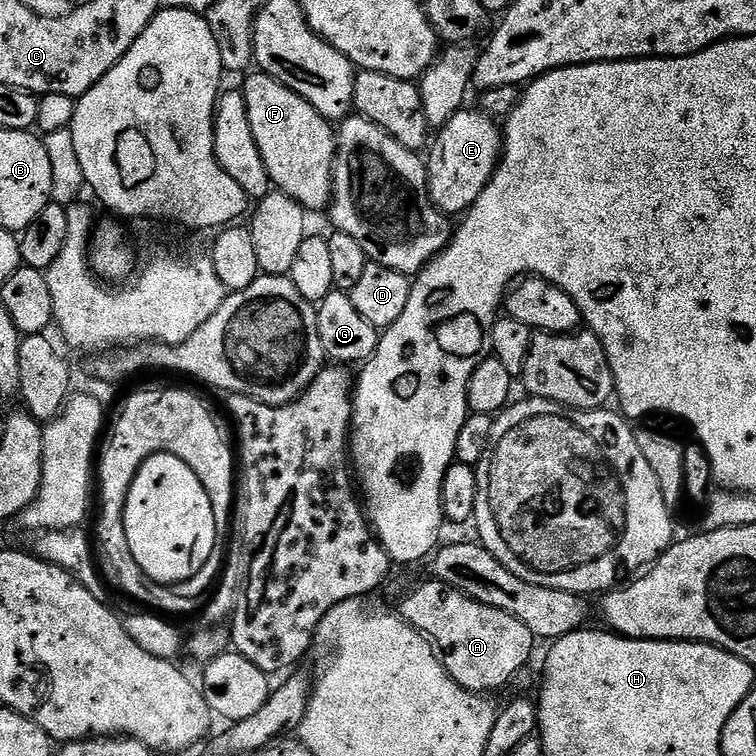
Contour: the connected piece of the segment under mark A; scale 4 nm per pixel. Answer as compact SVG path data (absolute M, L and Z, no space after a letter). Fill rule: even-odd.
M435 578L418 585L401 602L398 612L409 626L428 637L442 657L450 678L467 692L493 694L498 691L527 666L538 645L537 637L526 630L518 618L510 618L510 614L494 610L494 606L472 600Z

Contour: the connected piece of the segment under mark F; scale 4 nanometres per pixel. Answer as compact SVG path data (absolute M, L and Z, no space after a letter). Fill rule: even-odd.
M256 70L243 77L244 101L246 114L250 118L250 130L254 130L254 142L258 142L258 150L262 154L262 162L266 162L266 170L272 179L273 189L284 192L294 202L298 202L309 213L320 212L332 202L332 167L336 161L336 132L333 125L306 98L302 98L294 90L290 90L282 82L278 82L270 74Z

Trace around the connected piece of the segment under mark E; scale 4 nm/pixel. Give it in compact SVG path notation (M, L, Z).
M468 111L456 112L439 128L426 156L428 193L432 204L449 218L456 218L467 212L478 194L486 190L496 165L500 162L502 151L501 125L485 112Z

